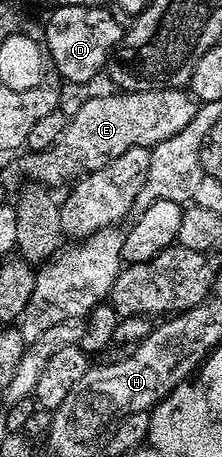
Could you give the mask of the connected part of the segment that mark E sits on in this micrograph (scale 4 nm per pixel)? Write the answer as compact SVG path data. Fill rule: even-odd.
M138 89L138 94L101 94L91 96L83 108L79 109L75 115L70 117L67 128L63 136L51 148L46 150L35 150L26 153L26 158L21 158L17 162L17 174L21 178L29 177L28 181L33 184L40 184L46 188L58 188L66 182L72 183L74 180L99 168L103 168L115 156L123 156L127 148L132 146L148 146L150 148L158 146L167 136L175 136L175 132L191 121L191 116L195 116L199 105L198 99L194 98L188 89L180 90L147 90Z

